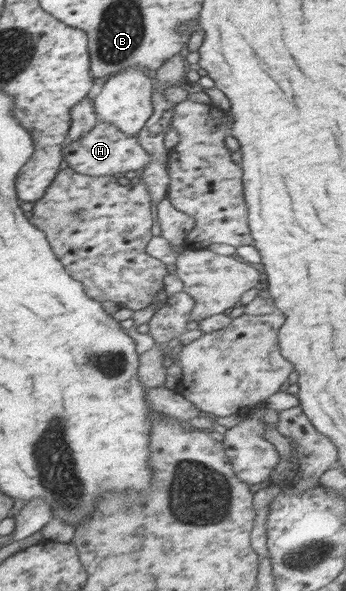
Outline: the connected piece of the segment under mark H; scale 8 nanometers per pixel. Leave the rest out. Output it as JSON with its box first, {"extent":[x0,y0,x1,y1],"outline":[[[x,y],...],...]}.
{"extent":[62,122,152,176],"outline":[[[103,122],[93,125],[92,130],[81,139],[65,142],[62,153],[67,157],[67,165],[77,173],[86,176],[113,176],[115,173],[133,174],[152,162],[152,155],[141,147],[137,135],[125,135],[111,124]]]}

